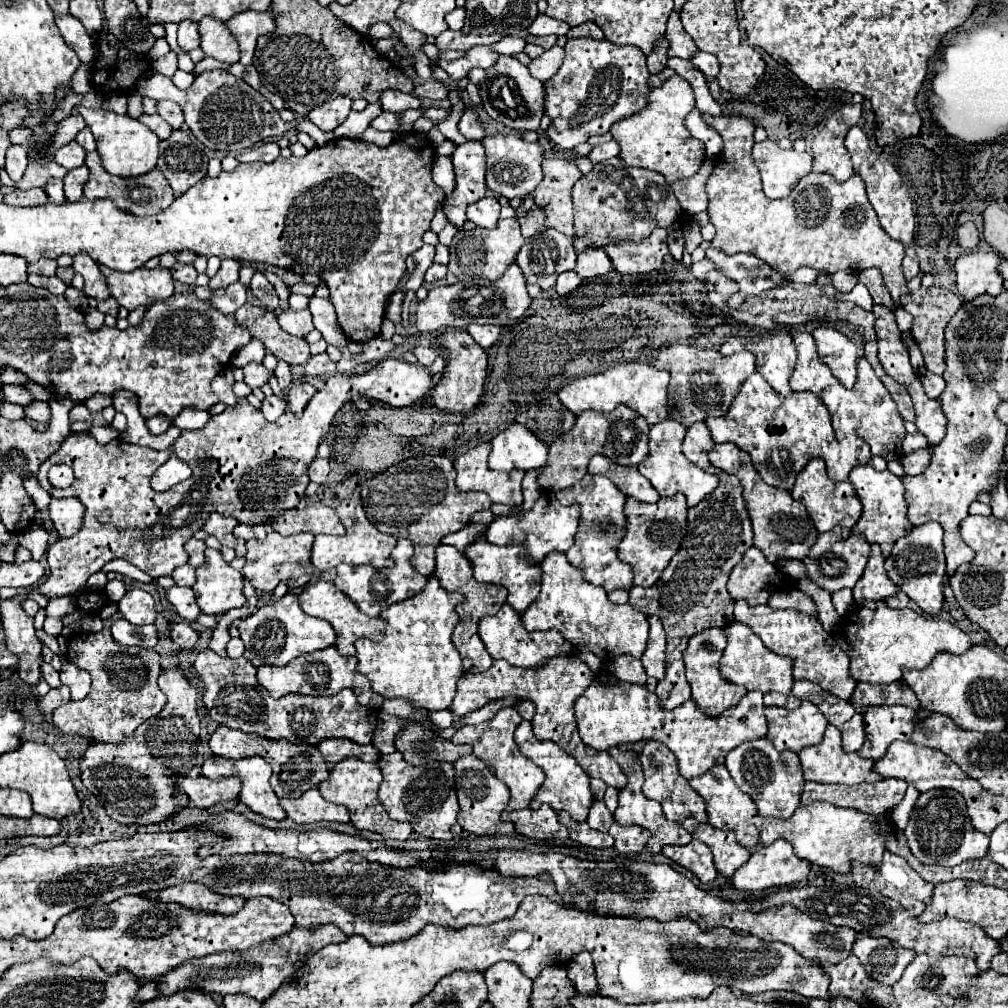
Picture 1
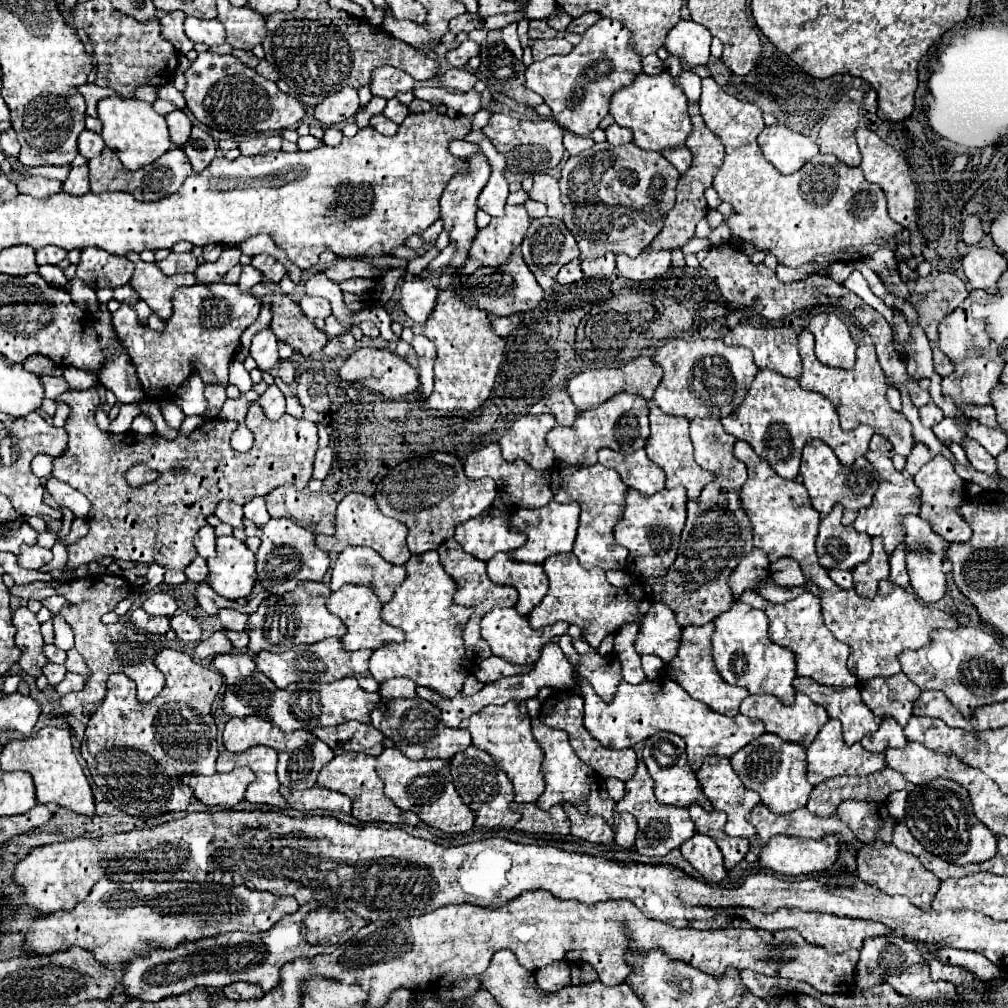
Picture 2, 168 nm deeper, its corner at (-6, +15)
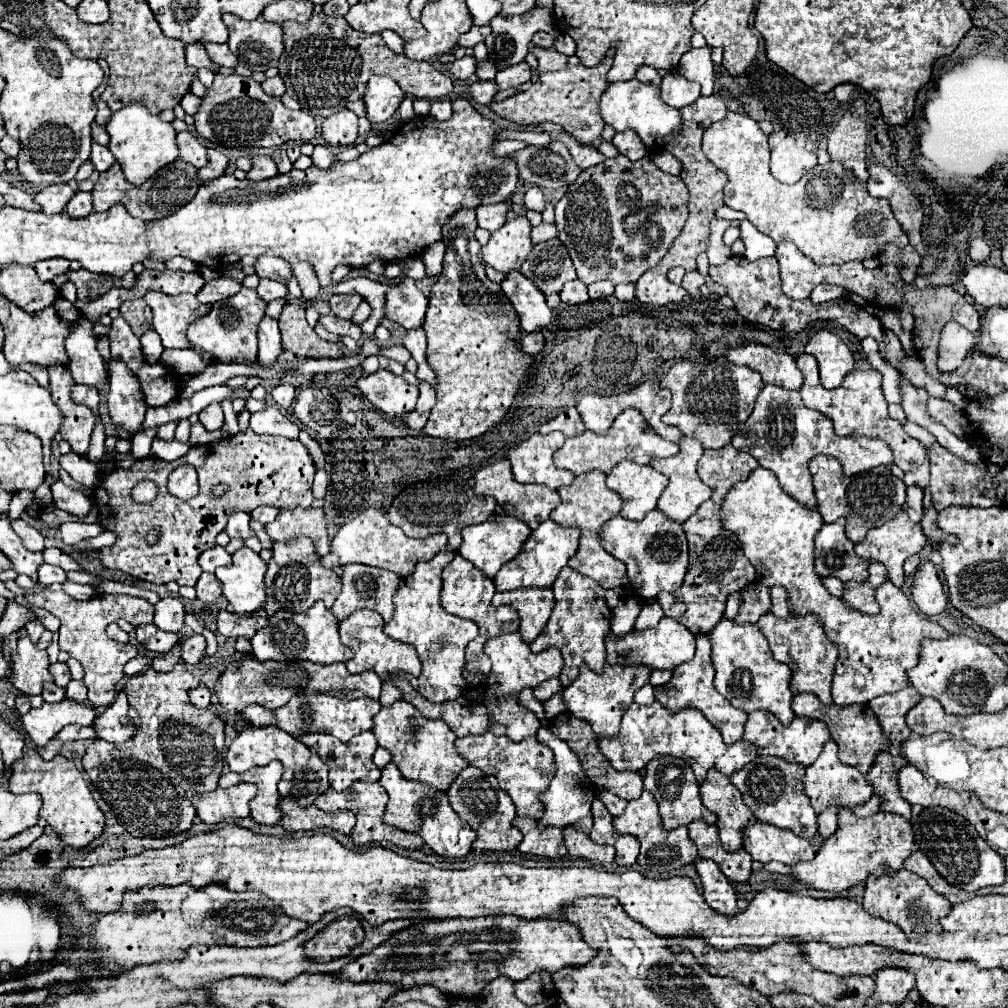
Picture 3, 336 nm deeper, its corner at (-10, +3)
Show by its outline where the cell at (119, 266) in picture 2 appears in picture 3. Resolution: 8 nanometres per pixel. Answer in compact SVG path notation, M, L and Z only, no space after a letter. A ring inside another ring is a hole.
M84 268L70 270L66 276L76 286L80 302L92 302L92 300L100 298L104 292L108 292L110 288L132 288L134 280L136 280L134 272L128 272L124 278L110 278L110 276L92 274Z

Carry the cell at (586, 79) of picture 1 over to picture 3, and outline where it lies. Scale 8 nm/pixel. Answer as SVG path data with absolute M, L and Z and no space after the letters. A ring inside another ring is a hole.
M612 50L608 52L608 60L604 60L604 64L598 64L596 68L568 66L558 72L540 74L538 80L530 86L530 90L516 94L504 102L492 102L490 110L500 118L506 118L518 126L536 126L540 122L554 122L560 124L572 138L576 138L582 144L598 142L604 128L604 120L598 112L598 102L600 94L608 86L606 72L610 62L612 62Z

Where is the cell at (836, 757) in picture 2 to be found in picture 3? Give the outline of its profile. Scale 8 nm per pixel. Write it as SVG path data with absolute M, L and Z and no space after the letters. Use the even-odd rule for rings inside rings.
M828 740L824 744L824 750L818 756L818 760L806 768L802 782L804 782L804 794L810 798L810 804L816 810L816 814L826 810L828 806L854 808L854 806L868 802L872 796L872 786L866 784L866 778L860 776L860 772L856 772L856 768L848 768L846 764L840 764L838 748L836 748L834 740Z

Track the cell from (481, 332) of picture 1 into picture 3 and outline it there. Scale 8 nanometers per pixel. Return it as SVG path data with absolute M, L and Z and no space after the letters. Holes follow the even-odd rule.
M522 332L520 344L522 344L522 352L526 352L526 354L530 354L530 356L536 356L536 354L542 352L544 334L542 334L542 332L532 332L532 334Z

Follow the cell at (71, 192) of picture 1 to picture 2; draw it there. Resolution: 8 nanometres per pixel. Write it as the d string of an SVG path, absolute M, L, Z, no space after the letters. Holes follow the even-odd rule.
M88 164L72 168L68 178L64 180L64 192L68 194L86 194L90 192L90 184L88 184Z

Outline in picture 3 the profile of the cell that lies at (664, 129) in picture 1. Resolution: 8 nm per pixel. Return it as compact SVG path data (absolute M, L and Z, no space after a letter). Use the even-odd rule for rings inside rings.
M636 78L630 82L608 84L608 88L604 90L604 94L600 98L598 108L600 108L600 116L604 118L604 122L608 126L612 126L616 132L632 128L640 136L640 140L644 142L644 146L648 148L650 154L654 152L654 148L662 150L662 146L664 146L662 138L668 136L668 132L674 132L676 128L680 128L680 124L682 124L680 112L672 110L660 102L660 90L656 86L640 84Z

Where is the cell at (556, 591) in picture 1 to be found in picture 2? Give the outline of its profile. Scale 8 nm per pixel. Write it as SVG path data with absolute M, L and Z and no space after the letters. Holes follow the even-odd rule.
M554 554L546 558L542 566L550 580L550 588L548 594L542 598L542 602L528 616L532 628L542 628L558 620L564 620L568 624L578 624L584 630L586 642L592 648L598 648L608 634L616 634L624 624L640 622L638 618L640 618L642 598L636 600L626 592L626 588L616 588L608 584L606 572L602 568L586 570L580 566L574 554Z

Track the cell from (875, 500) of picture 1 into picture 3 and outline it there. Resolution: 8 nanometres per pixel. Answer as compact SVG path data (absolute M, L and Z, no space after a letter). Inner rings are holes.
M900 510L894 520L886 522L886 524L880 526L880 528L874 528L872 532L868 532L866 540L864 540L862 544L856 544L854 552L856 552L856 556L858 556L860 560L864 560L864 562L880 562L880 564L884 564L886 570L888 570L888 580L890 580L894 586L902 588L902 584L904 584L902 564L904 564L904 560L906 560L908 556L918 554L918 552L924 548L924 544L926 544L926 536L924 536L920 524L912 524L912 522L908 520L906 510Z

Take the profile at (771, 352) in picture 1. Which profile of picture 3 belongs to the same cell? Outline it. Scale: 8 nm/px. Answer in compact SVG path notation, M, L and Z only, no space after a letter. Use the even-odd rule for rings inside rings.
M746 344L728 352L728 360L736 366L748 366L762 374L764 384L784 386L788 390L800 390L802 374L796 368L796 360L786 352L774 352L762 344Z

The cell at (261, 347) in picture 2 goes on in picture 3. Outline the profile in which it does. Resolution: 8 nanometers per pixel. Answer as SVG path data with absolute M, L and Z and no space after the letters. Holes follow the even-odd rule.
M264 316L258 324L258 362L262 366L272 366L282 352L278 320Z

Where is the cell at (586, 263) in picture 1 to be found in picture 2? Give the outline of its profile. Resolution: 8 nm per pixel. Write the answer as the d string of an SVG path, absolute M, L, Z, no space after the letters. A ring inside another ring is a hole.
M606 252L604 256L596 258L596 260L582 260L582 272L588 276L588 278L594 278L594 276L610 276L616 268L616 256L612 252Z

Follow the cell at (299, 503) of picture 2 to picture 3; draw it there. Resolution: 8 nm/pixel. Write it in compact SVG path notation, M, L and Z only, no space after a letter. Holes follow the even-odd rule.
M320 508L280 510L280 516L266 526L266 532L272 536L272 540L282 540L282 542L298 536L306 536L312 540L318 556L326 556L330 552L326 518Z

